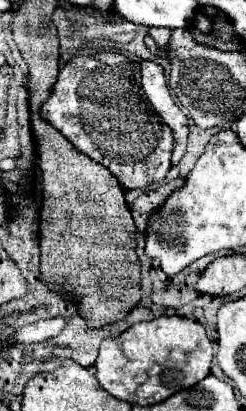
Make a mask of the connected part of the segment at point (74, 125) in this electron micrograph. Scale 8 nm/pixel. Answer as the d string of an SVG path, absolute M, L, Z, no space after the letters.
M104 50L92 56L78 54L70 58L58 74L58 80L52 88L52 98L42 106L42 116L54 124L54 128L62 130L62 134L86 156L104 164L124 188L144 188L152 182L160 182L166 178L170 170L170 154L172 154L172 130L166 126L154 108L148 104L142 92L142 72L140 64L130 56L120 52Z

